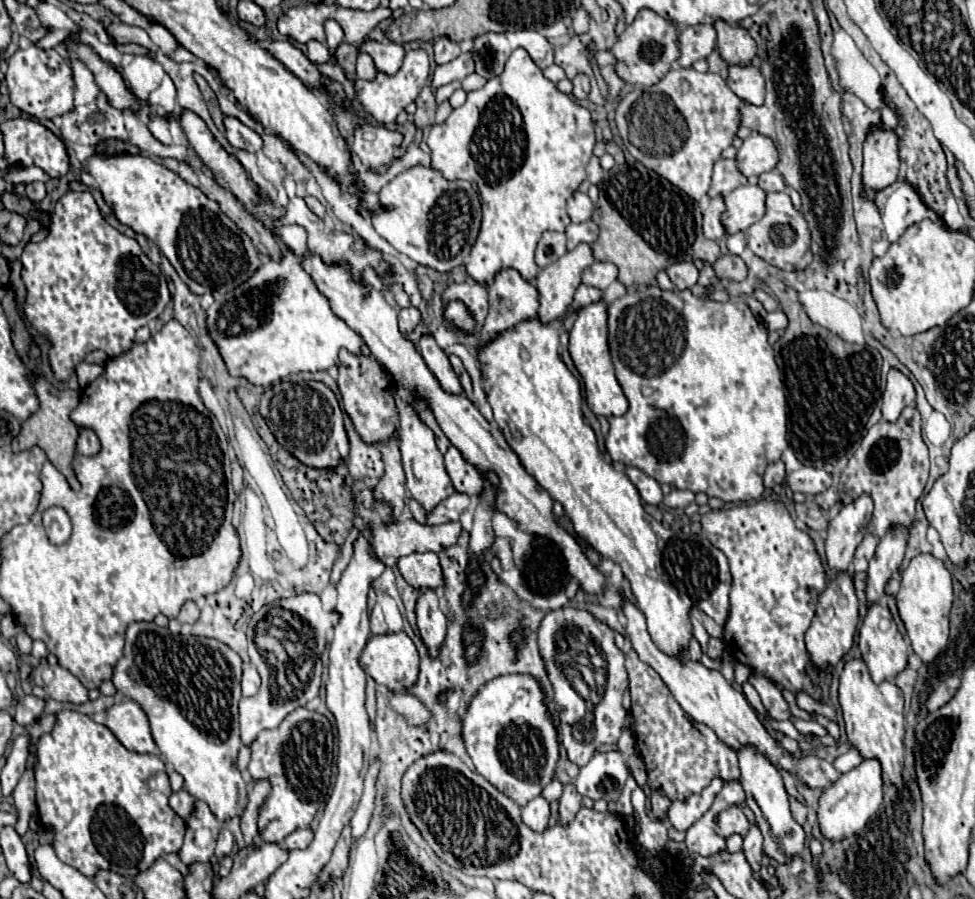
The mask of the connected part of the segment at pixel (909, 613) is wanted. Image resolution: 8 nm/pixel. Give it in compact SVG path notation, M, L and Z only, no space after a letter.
M919 554L915 556L909 566L901 572L901 588L897 592L897 606L901 620L905 624L907 636L915 654L923 662L935 660L939 652L945 650L949 640L949 610L953 604L953 584L951 574L945 568L943 560L935 558L933 554Z

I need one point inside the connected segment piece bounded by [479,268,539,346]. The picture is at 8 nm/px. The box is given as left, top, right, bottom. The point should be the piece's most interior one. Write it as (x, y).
(512, 298)

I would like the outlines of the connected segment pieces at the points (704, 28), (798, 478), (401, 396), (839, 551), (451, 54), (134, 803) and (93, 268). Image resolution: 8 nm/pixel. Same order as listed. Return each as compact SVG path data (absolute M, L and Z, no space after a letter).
M699 24L697 28L695 26L683 28L679 34L679 48L681 48L679 64L683 68L689 68L693 62L707 58L715 48L715 40L717 40L717 34L715 34L713 24Z
M803 466L789 474L787 486L793 492L803 492L805 496L815 496L825 492L831 486L831 474L827 474L823 468Z
M397 390L397 408L401 414L401 428L399 428L399 448L401 448L401 456L403 456L403 468L405 468L405 476L407 476L407 490L411 492L411 496L415 500L419 500L423 504L425 510L435 508L441 500L445 500L447 496L451 496L455 492L449 474L445 472L445 464L443 464L443 454L437 450L435 446L435 438L433 432L423 424L423 420L417 416L413 404L409 402L409 394L403 390Z
M861 494L851 504L843 506L839 514L829 522L825 554L829 568L839 572L849 570L855 548L867 534L867 524L873 514L873 500L869 494Z
M441 36L435 40L435 62L437 64L445 64L453 58L457 58L461 54L461 48L455 40L451 40L449 36Z
M61 710L57 714L55 728L41 736L37 744L35 780L39 818L55 834L53 848L57 858L89 878L99 868L131 878L147 870L157 858L179 852L183 844L185 822L169 806L171 786L163 760L155 754L127 750L107 726L93 722L85 714L73 710Z
M67 192L55 204L49 236L39 244L29 242L21 254L21 264L21 278L27 288L23 312L31 326L49 340L49 364L59 382L67 382L75 374L75 366L93 350L103 350L109 358L127 352L133 346L135 332L159 316L157 304L161 302L163 312L169 302L161 268L143 254L133 238L127 238L105 222L89 192Z

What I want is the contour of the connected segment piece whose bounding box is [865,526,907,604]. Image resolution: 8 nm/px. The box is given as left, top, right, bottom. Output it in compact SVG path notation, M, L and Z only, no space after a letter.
M893 526L877 544L877 552L873 560L869 562L869 580L867 580L867 600L869 604L883 600L885 584L887 580L899 570L903 562L907 546L907 534L901 526Z

